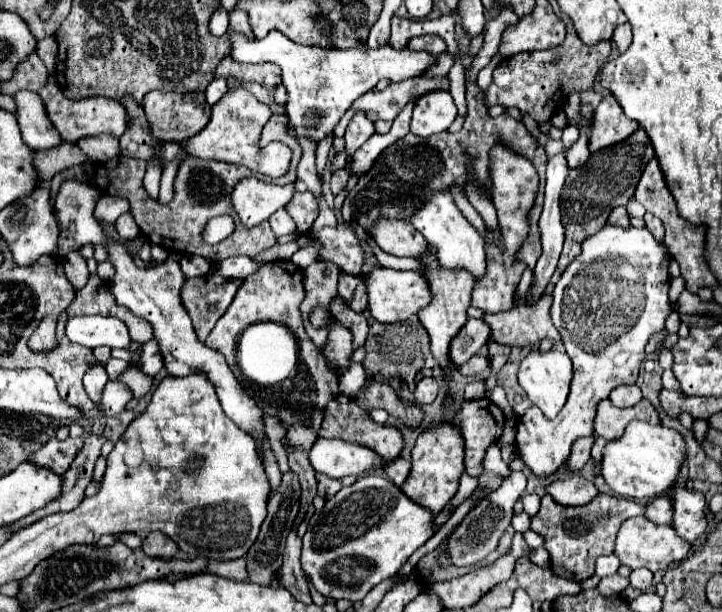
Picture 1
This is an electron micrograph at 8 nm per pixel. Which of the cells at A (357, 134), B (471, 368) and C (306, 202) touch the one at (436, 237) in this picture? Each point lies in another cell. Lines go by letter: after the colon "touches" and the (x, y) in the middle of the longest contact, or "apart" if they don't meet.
A: apart
B: apart
C: apart

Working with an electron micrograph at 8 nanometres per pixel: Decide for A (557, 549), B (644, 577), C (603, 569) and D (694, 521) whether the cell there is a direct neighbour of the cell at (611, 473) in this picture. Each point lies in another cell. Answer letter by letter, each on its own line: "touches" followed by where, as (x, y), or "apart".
A: touches (628, 498)
B: apart
C: apart
D: touches (673, 482)

